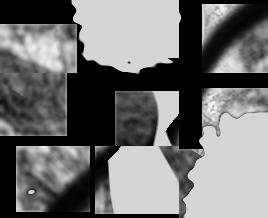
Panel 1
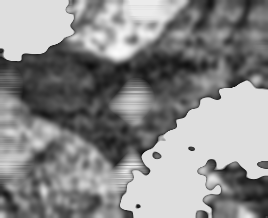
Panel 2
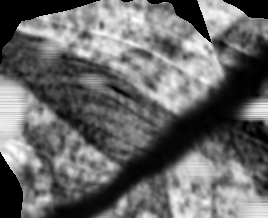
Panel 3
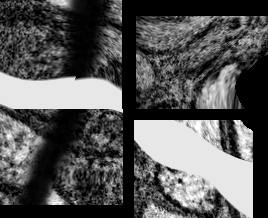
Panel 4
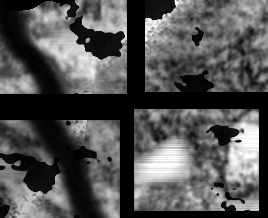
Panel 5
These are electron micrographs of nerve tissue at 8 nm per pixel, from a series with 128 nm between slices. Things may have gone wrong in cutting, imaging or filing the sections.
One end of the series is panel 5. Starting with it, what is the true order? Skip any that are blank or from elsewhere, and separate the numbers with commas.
5, 4, 1, 2, 3

